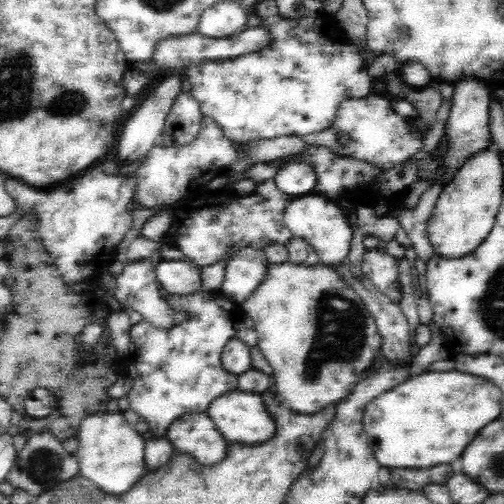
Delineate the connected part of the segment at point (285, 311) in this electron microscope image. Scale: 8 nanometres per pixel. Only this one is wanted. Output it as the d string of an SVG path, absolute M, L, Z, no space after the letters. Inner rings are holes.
M268 264L267 280L239 304L245 316L255 322L258 350L273 368L276 395L300 415L313 415L322 408L336 406L361 381L363 372L380 355L382 336L378 334L372 313L366 310L358 293L346 285L336 270L326 265L296 266Z

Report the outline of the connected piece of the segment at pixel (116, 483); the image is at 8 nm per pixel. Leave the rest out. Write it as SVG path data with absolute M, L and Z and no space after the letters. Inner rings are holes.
M92 414L82 420L78 432L76 433L78 450L74 453L78 459L79 474L90 480L97 488L108 494L122 494L128 492L138 478L144 474L144 448L145 440L142 434L134 430L129 422L124 420L123 414Z

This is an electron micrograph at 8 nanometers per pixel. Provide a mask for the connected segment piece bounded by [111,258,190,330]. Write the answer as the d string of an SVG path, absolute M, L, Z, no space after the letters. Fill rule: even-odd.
M146 258L136 260L136 262L132 262L132 264L126 264L126 268L124 268L122 274L116 279L116 288L111 292L126 311L134 310L134 312L142 314L143 320L145 320L146 323L150 323L151 326L154 326L156 329L170 330L170 328L174 328L176 324L182 324L184 320L188 320L190 313L186 311L174 311L172 306L160 297L158 290L160 290L160 286L157 282L155 267L152 266L151 261Z

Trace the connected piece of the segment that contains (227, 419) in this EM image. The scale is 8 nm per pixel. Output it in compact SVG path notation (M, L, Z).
M237 388L226 395L218 396L218 399L210 404L206 414L214 421L222 437L230 443L258 446L258 444L265 444L276 434L276 421L266 409L265 400L262 400L260 394L244 392Z

